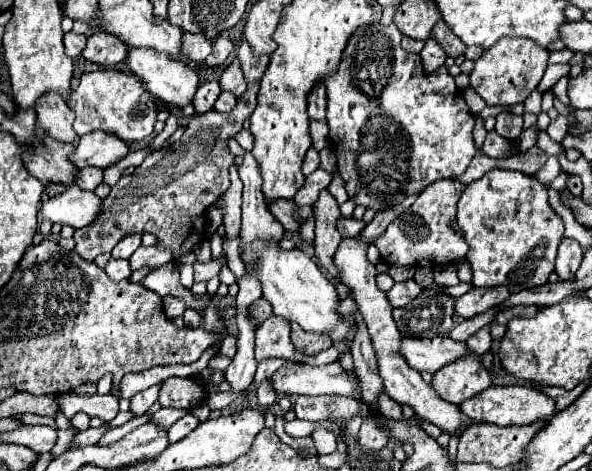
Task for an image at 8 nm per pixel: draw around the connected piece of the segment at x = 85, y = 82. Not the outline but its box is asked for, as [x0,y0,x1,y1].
[68,69,158,141]

